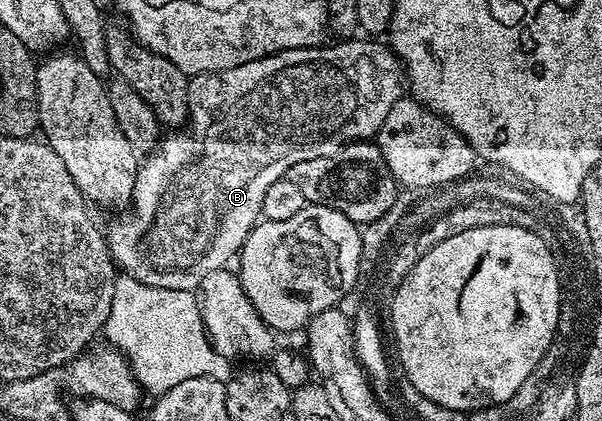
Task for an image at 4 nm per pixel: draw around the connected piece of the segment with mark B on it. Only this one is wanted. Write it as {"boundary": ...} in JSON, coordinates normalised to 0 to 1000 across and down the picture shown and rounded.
{"boundary":[[[590,86],[581,95],[563,95],[558,109],[538,105],[535,109],[515,109],[513,114],[493,114],[492,119],[468,119],[463,128],[445,128],[440,138],[409,147],[394,162],[322,178],[311,197],[314,287],[309,302],[279,316],[284,321],[277,330],[272,325],[262,340],[262,347],[266,344],[264,359],[259,366],[248,368],[244,378],[241,373],[236,378],[231,401],[224,406],[224,444],[214,482],[216,496],[209,501],[213,508],[206,518],[188,520],[184,539],[176,539],[178,587],[193,634],[203,648],[213,651],[221,665],[228,665],[243,679],[314,691],[322,691],[347,648],[372,639],[380,625],[377,620],[382,613],[385,620],[395,606],[419,542],[429,534],[435,515],[437,468],[440,468],[444,451],[453,432],[475,416],[480,397],[508,375],[547,371],[575,347],[578,337],[616,333],[628,321],[640,276],[646,276],[646,257],[653,257],[653,247],[666,228],[663,192],[668,197],[673,185],[669,152],[653,126],[648,107],[636,102],[635,109],[630,100],[635,97]]]}

